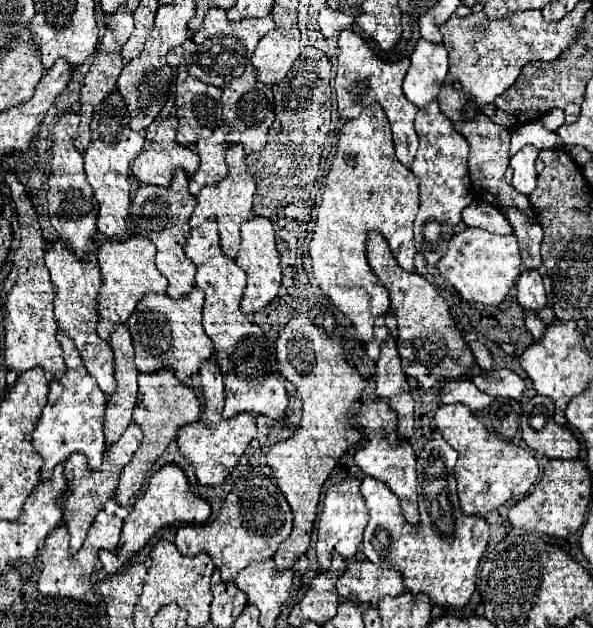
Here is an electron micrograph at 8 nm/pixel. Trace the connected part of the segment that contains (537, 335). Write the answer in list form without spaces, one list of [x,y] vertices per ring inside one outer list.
[[[527,312],[525,326],[527,326],[527,330],[533,334],[533,340],[535,340],[535,342],[541,340],[541,336],[545,336],[545,332],[547,332],[547,326],[539,322],[539,318],[537,318],[535,312]]]

